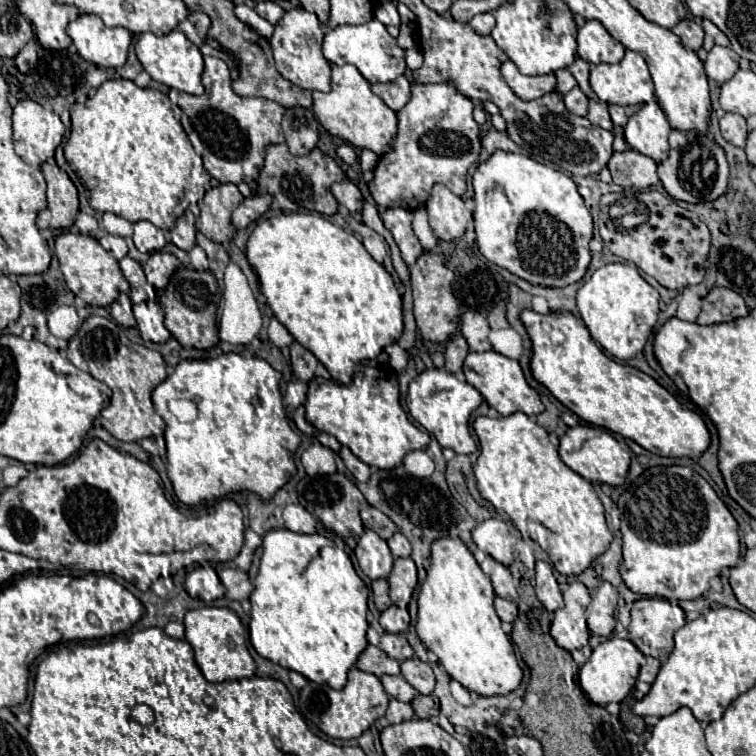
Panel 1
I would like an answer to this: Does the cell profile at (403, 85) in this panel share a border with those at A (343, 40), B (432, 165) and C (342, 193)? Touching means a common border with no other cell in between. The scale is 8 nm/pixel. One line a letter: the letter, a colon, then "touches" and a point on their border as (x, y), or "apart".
A: touches (389, 81)
B: touches (408, 99)
C: apart

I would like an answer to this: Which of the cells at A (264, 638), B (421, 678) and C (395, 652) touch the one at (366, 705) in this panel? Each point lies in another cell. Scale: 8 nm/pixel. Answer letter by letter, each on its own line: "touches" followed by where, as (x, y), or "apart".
A: touches (332, 687)
B: apart
C: apart

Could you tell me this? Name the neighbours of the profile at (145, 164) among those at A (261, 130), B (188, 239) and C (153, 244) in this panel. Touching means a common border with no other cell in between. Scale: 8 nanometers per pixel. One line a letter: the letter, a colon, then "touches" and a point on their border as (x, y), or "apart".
A: touches (193, 146)
B: touches (177, 218)
C: touches (150, 222)

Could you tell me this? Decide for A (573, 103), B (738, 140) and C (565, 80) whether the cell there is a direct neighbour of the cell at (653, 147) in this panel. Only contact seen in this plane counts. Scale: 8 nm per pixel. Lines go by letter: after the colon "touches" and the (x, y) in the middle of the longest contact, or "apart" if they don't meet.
A: apart
B: apart
C: apart

